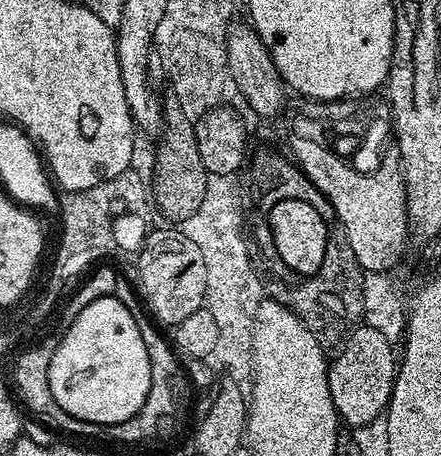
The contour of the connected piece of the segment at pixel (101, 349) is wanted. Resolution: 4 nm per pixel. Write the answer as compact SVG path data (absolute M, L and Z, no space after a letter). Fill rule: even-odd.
M106 296L87 303L72 326L64 333L63 339L55 346L53 360L49 360L49 392L65 412L77 420L91 421L104 428L129 420L147 402L151 387L151 365L149 352L145 352L145 340L133 320L133 312L113 296Z

